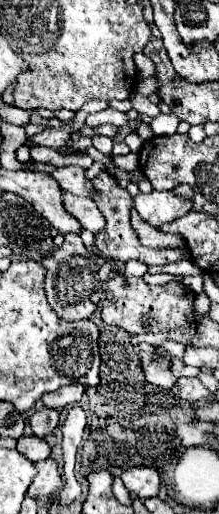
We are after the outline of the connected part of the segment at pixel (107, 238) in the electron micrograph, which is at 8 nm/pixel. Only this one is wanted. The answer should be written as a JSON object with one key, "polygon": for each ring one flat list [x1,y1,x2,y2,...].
{"polygon":[[101,171,93,181,93,201,97,203,97,209,103,213,107,225,103,231,99,231,95,235,95,247,101,251,103,257,109,257,109,259,117,259,117,261,127,261,127,259,137,259,145,265,167,265,167,263,175,263,175,261,181,261,181,259,187,259,189,255,183,253,181,249,149,249,149,247,143,247,131,227,131,219,129,219,129,211,131,211,131,205,133,205,133,197,129,195,127,189,123,189,117,179,113,175,109,175,107,171]]}

